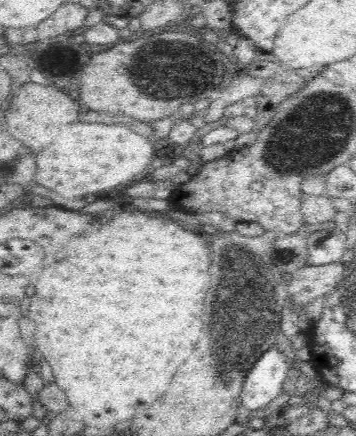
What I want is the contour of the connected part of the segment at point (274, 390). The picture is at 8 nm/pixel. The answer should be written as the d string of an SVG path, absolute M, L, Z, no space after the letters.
M277 346L267 349L254 362L243 381L240 405L250 412L266 408L283 392L291 369L289 360Z

